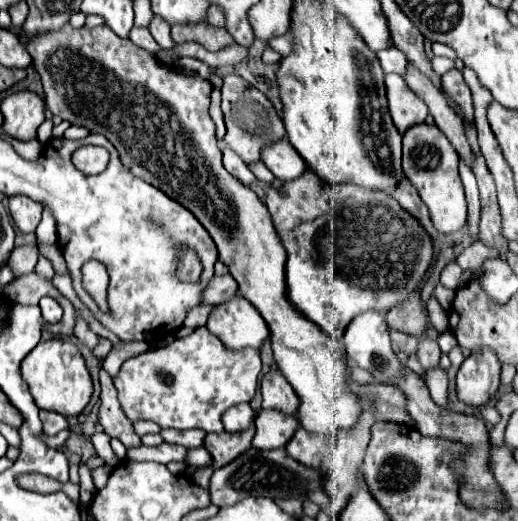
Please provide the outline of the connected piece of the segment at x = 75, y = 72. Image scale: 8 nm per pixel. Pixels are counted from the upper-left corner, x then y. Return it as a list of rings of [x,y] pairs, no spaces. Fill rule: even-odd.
[[[66,23],[60,31],[32,37],[24,45],[32,55],[34,69],[40,73],[44,99],[54,115],[60,115],[70,125],[86,127],[90,133],[100,133],[110,139],[110,143],[120,153],[120,161],[124,163],[124,167],[128,167],[132,175],[158,187],[170,199],[184,205],[206,227],[218,247],[220,261],[238,281],[240,295],[260,311],[270,327],[270,341],[278,369],[284,373],[288,383],[302,399],[298,419],[304,429],[336,437],[338,429],[354,427],[360,415],[360,403],[348,387],[346,357],[342,345],[334,339],[328,339],[328,335],[324,335],[324,331],[320,331],[316,323],[306,319],[290,303],[290,299],[286,297],[286,251],[280,245],[268,209],[250,187],[232,179],[232,175],[228,175],[222,165],[222,153],[216,145],[214,123],[208,115],[212,85],[206,79],[190,77],[170,65],[162,65],[156,55],[134,45],[130,39],[118,37],[104,25],[96,29],[74,29]]]

